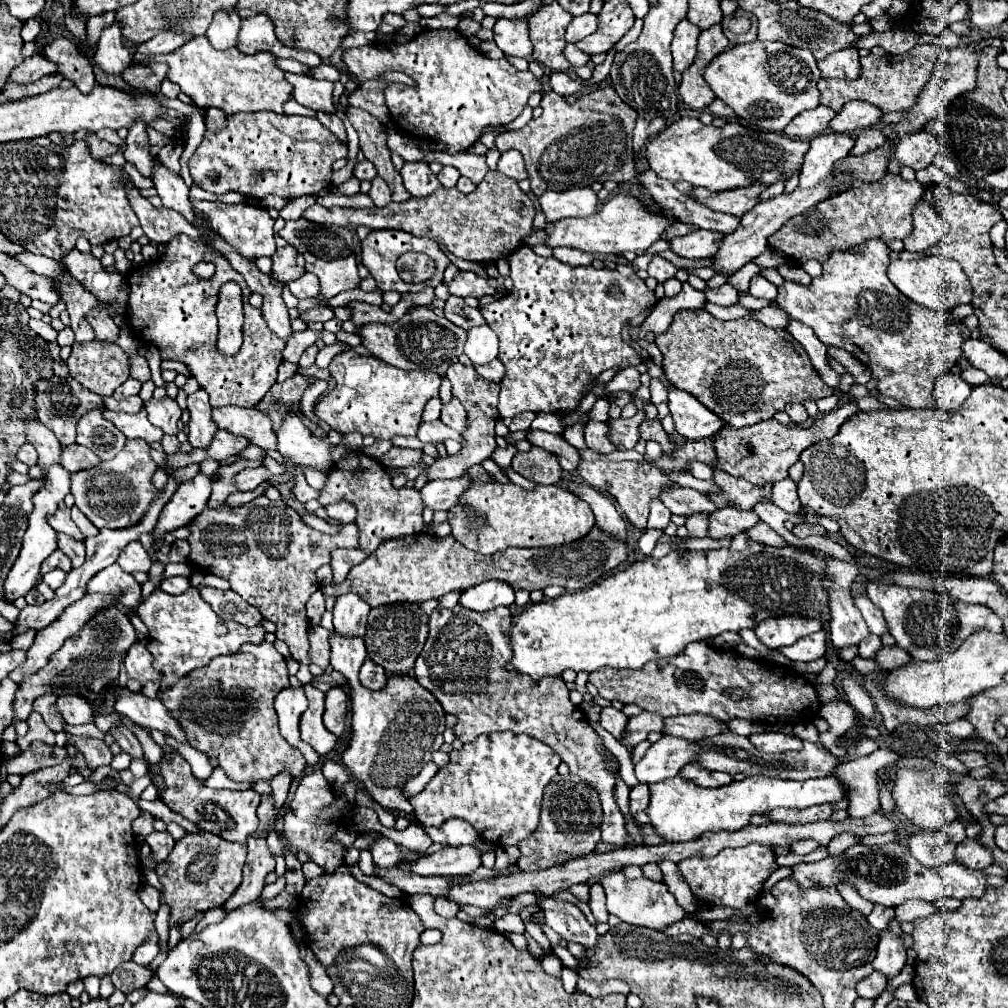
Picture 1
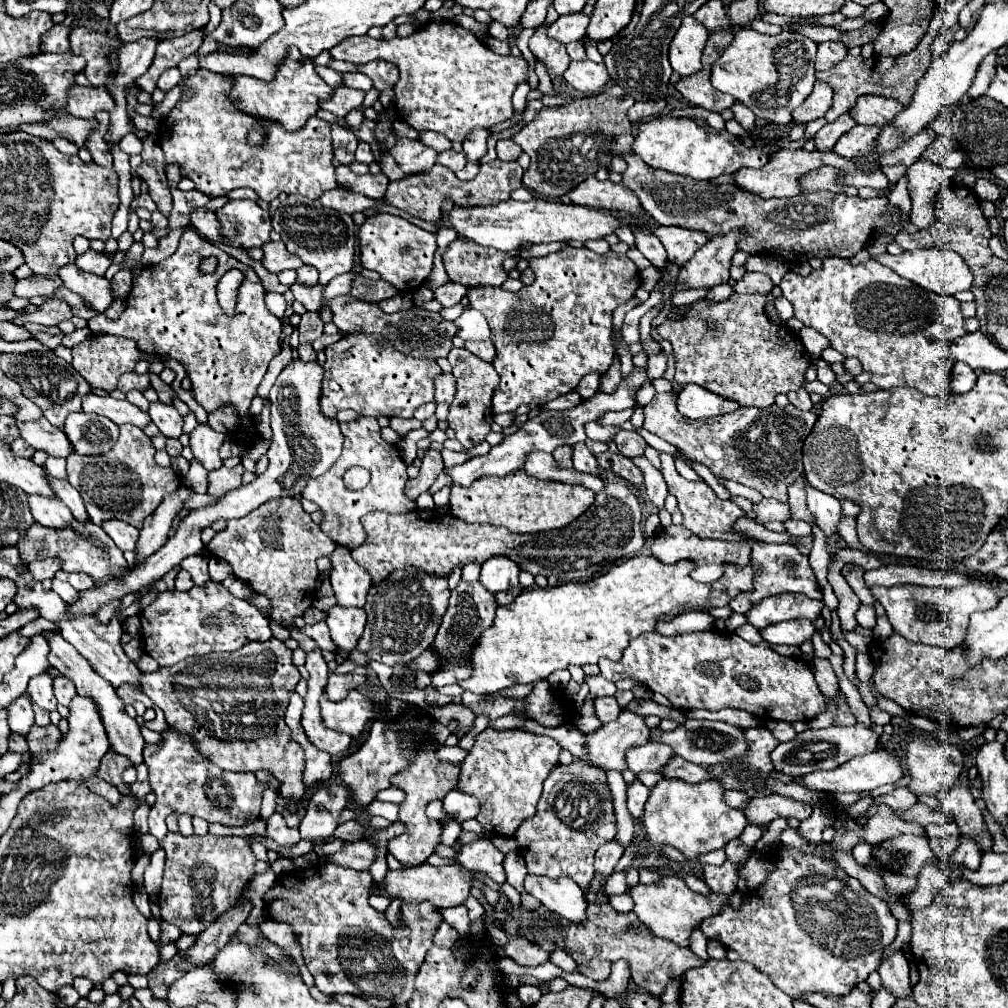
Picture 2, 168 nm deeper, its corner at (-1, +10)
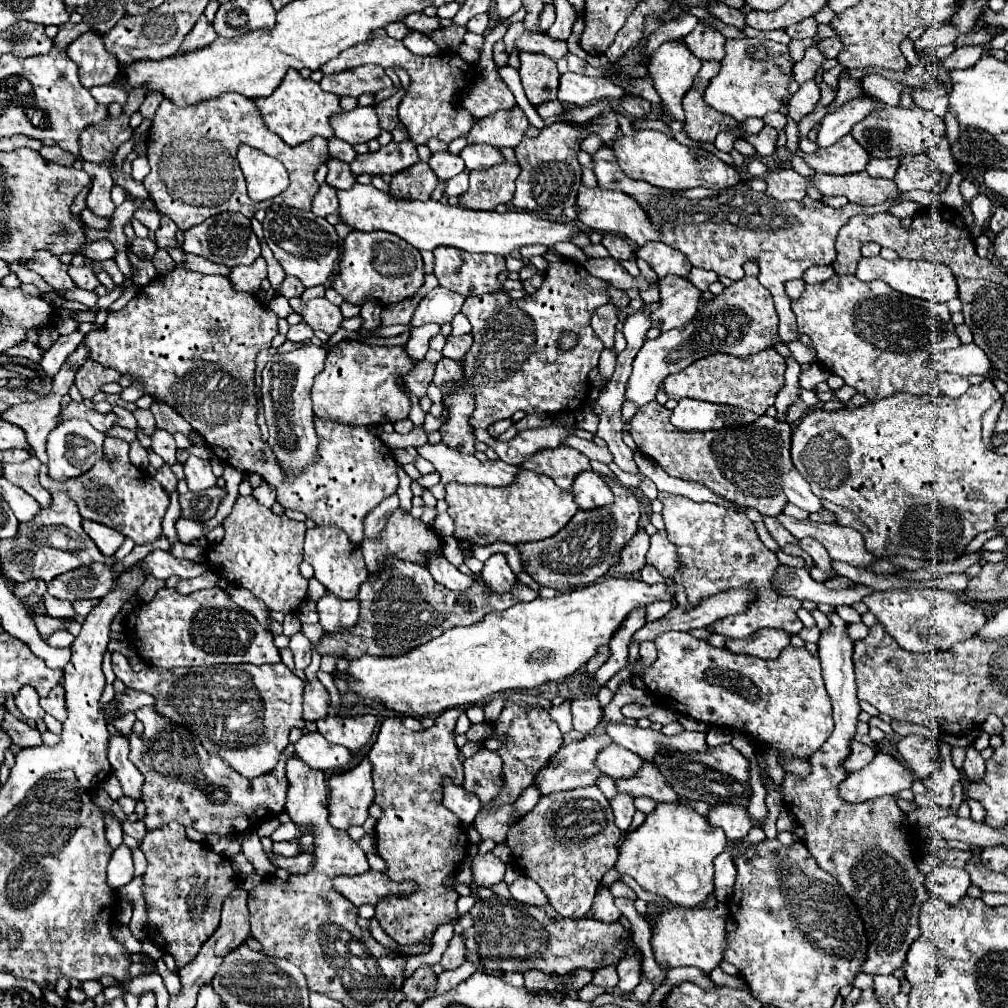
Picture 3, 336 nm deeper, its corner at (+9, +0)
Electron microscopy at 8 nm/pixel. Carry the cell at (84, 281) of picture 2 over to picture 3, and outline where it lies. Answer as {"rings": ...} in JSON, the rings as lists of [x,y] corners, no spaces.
{"rings":[[[40,251],[40,255],[36,255],[36,259],[30,259],[26,267],[36,271],[50,287],[54,287],[60,293],[76,289],[76,285],[68,275],[68,267],[56,255],[48,255],[46,251]]]}

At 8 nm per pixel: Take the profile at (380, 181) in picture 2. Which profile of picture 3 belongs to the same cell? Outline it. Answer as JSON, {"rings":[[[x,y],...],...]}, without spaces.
{"rings":[[[354,183],[352,189],[340,191],[340,217],[342,223],[348,223],[358,231],[388,231],[402,237],[406,243],[420,251],[434,251],[440,245],[458,247],[468,253],[494,253],[494,255],[510,255],[526,245],[546,245],[552,249],[560,241],[570,241],[582,231],[574,223],[558,223],[540,219],[528,211],[474,211],[458,205],[448,205],[440,201],[396,201],[388,193],[376,189],[374,185]]]}

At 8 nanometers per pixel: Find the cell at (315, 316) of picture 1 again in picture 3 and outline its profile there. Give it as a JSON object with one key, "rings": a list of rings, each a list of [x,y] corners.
{"rings":[[[326,297],[312,299],[308,303],[302,303],[298,299],[290,299],[290,305],[296,313],[304,317],[304,321],[318,331],[324,331],[326,335],[334,335],[340,329],[340,323],[344,321],[344,315],[340,307],[332,305]]]}

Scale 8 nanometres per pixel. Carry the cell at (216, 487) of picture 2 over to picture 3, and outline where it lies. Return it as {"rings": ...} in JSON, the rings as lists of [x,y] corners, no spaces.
{"rings":[[[210,487],[206,491],[188,491],[186,495],[180,495],[180,505],[182,505],[182,517],[188,519],[200,519],[200,521],[208,521],[216,515],[222,499],[226,497],[226,489],[224,487]]]}

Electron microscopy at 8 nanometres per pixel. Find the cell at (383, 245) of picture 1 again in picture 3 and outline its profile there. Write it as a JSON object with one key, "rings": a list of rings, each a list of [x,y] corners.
{"rings":[[[352,231],[344,239],[344,253],[340,259],[340,271],[332,281],[332,287],[354,305],[362,305],[366,297],[374,297],[388,303],[414,297],[418,287],[424,283],[422,257],[416,247],[404,243],[398,235],[384,231]]]}

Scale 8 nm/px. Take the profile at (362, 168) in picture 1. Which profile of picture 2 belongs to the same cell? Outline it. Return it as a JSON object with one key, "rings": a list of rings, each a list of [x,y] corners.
{"rings":[[[358,143],[358,149],[356,149],[356,161],[360,161],[360,163],[366,163],[366,165],[370,165],[372,161],[374,161],[374,155],[372,155],[372,149],[370,149],[370,145],[368,143]]]}

